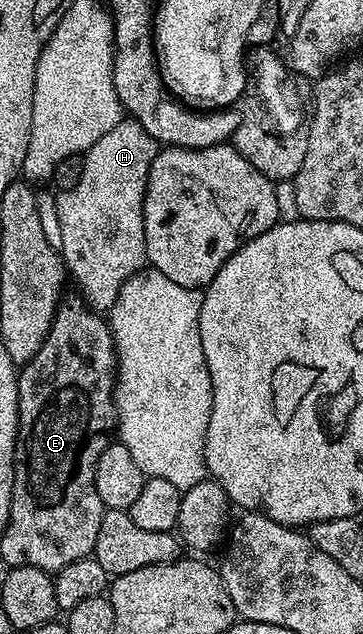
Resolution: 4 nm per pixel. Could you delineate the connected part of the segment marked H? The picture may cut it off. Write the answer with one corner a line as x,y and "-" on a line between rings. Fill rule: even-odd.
134,120
121,122
111,130
106,129
86,149
83,174
76,186
55,197
63,239
61,258
70,277
74,277
83,288
84,299
92,311
110,311
122,284
146,263
142,206
145,202
146,178
158,150
158,141
147,134
140,123

